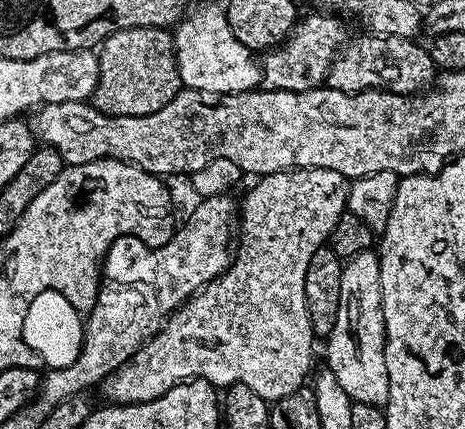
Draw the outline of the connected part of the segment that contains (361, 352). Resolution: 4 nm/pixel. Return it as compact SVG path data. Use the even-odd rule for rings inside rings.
M370 250L344 261L339 286L339 314L327 337L327 367L339 378L339 386L347 390L359 404L383 406L389 400L389 379L385 361L385 323L381 293L381 257Z

